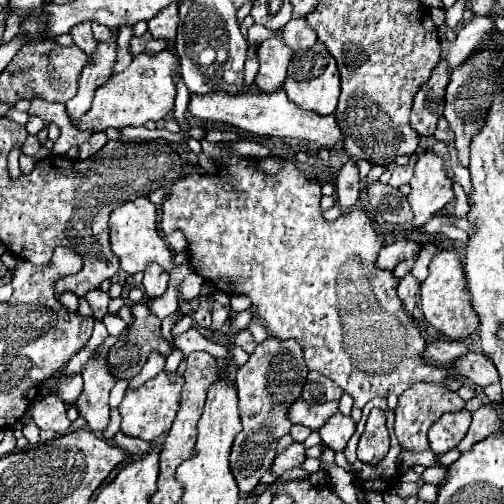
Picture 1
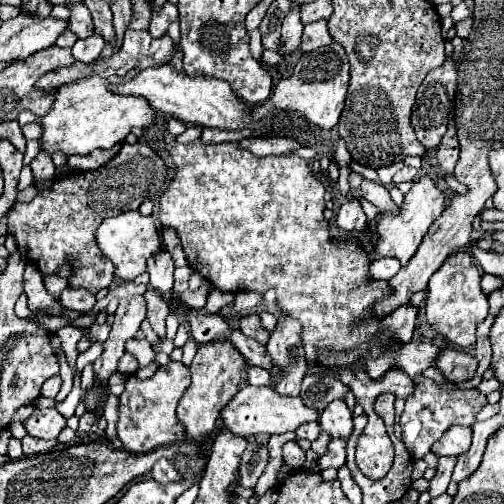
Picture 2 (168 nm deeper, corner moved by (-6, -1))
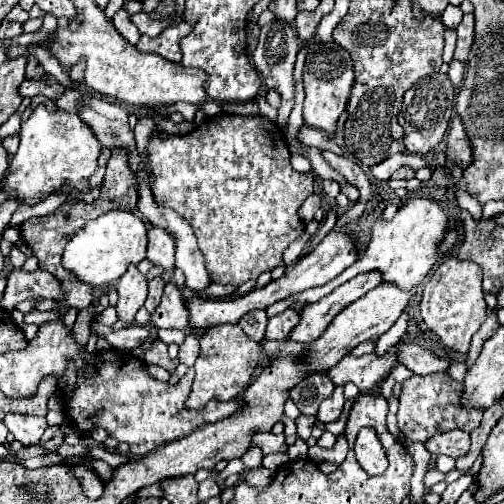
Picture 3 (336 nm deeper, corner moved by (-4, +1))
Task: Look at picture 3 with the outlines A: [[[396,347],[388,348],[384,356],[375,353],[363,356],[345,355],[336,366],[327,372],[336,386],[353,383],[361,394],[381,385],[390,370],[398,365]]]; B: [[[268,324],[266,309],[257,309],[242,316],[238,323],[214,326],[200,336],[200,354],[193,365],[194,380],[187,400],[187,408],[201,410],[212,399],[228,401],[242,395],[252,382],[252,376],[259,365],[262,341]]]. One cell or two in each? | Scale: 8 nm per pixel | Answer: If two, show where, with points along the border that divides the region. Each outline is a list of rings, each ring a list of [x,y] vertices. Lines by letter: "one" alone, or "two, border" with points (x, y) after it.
A: one
B: two, border (238, 323), (250, 337), (261, 343)

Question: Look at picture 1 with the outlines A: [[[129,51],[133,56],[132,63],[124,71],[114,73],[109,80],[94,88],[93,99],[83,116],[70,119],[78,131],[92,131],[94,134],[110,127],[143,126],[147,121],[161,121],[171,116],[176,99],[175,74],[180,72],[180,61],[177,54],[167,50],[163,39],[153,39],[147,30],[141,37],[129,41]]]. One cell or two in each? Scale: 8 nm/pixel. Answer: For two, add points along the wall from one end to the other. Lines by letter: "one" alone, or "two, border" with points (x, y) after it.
A: two, border (165, 49), (154, 54), (138, 52), (133, 56)

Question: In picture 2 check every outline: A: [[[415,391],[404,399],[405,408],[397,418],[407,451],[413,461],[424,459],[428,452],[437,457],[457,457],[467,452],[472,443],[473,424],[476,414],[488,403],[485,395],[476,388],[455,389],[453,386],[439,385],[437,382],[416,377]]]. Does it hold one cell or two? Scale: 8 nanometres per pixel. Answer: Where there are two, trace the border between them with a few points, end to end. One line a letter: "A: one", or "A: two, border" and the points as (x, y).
A: two, border (471, 427), (467, 424), (452, 424), (432, 444), (430, 451)

